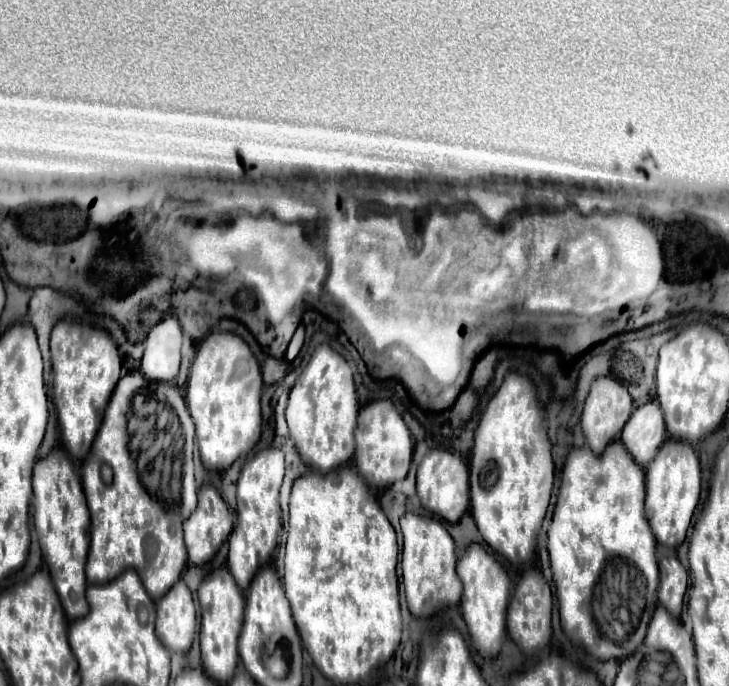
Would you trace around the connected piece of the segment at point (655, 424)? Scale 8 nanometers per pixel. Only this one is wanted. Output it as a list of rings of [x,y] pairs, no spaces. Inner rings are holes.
[[[656,401],[636,407],[626,427],[622,429],[622,443],[640,467],[646,467],[654,459],[658,447],[666,439],[666,425]]]

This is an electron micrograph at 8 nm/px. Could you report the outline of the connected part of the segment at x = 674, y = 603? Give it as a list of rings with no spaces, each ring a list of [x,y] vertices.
[[[672,547],[658,549],[658,565],[660,565],[660,587],[658,599],[670,611],[670,615],[678,617],[684,605],[684,595],[688,589],[688,573],[676,557]]]

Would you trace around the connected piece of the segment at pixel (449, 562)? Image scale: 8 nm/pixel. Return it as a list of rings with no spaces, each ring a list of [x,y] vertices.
[[[404,513],[400,517],[404,535],[402,547],[402,575],[406,601],[416,617],[428,617],[442,605],[456,605],[462,595],[462,583],[456,575],[456,547],[450,533],[438,519],[422,517],[416,513]]]

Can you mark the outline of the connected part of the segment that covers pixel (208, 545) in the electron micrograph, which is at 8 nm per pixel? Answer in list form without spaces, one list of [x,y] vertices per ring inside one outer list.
[[[202,485],[198,489],[198,507],[184,521],[184,541],[186,541],[186,549],[188,549],[188,563],[202,565],[202,563],[210,561],[216,555],[216,551],[220,549],[220,545],[226,542],[233,528],[234,514],[228,511],[220,493],[212,485]]]

